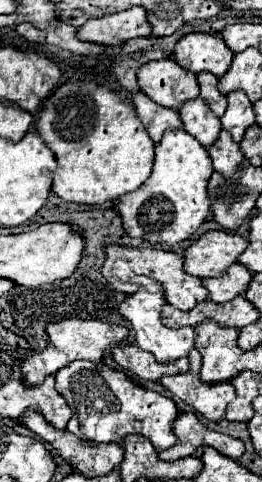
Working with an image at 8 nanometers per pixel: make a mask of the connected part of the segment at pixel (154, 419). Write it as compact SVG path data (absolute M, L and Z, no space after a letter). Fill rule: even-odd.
M70 362L56 372L56 390L72 408L68 430L82 440L92 442L118 442L128 434L142 434L156 450L166 450L178 440L172 432L172 422L178 416L176 404L148 388L132 382L124 372L104 366L102 362Z

